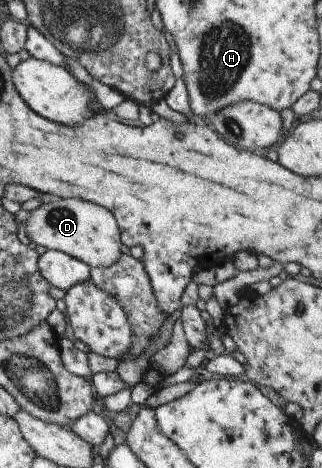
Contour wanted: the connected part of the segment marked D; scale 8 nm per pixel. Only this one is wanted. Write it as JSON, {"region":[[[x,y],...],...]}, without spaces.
{"region":[[[59,198],[40,204],[25,219],[25,229],[21,234],[35,246],[63,252],[89,268],[111,266],[121,255],[119,248],[122,243],[113,214],[103,206],[93,206],[91,202],[79,198]]]}

